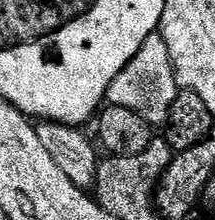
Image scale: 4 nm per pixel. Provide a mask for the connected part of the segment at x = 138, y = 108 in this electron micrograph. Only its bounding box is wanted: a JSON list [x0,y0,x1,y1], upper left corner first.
[106,32,181,128]

